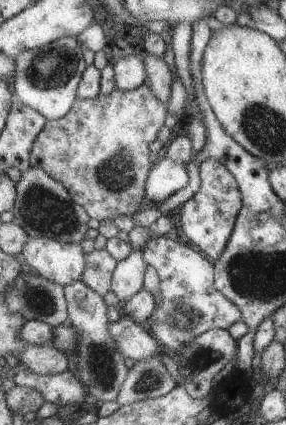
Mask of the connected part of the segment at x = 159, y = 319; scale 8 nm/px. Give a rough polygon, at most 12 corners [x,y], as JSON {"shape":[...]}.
{"shape":[[183,241],[141,252],[160,278],[152,335],[174,354],[244,320],[214,261]]}

